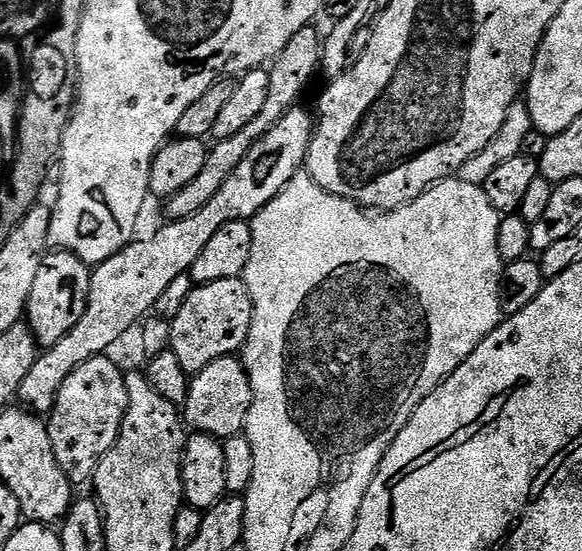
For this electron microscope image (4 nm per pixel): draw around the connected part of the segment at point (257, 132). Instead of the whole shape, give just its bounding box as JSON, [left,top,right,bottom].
[164,24,324,221]

